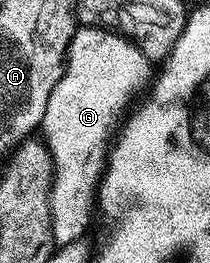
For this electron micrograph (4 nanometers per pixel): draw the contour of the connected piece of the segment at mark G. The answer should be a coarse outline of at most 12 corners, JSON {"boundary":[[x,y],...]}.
{"boundary":[[76,29],[45,104],[51,231],[78,241],[152,63]]}

